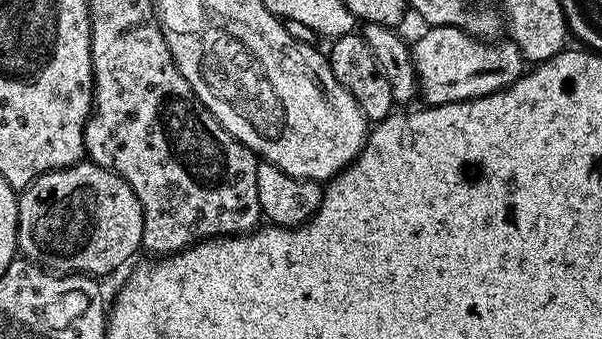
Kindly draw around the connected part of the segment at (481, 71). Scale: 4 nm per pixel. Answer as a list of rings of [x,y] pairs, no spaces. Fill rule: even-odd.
[[[434,24],[423,30],[425,32],[416,41],[411,41],[410,47],[418,96],[425,105],[462,102],[501,92],[526,71],[526,61],[517,44],[505,42],[495,48],[492,45],[495,43],[485,42],[481,37],[471,36],[454,26]]]

